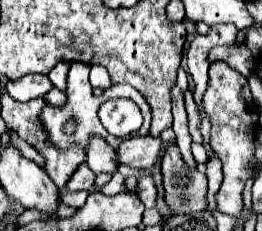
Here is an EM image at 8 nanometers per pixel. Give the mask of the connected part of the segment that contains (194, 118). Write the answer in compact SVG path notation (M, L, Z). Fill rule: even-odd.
M188 88L188 90L185 92L184 98L185 98L186 111L189 119L189 131L192 136L192 140L193 142L202 144L203 137L199 132L200 116L190 88Z

